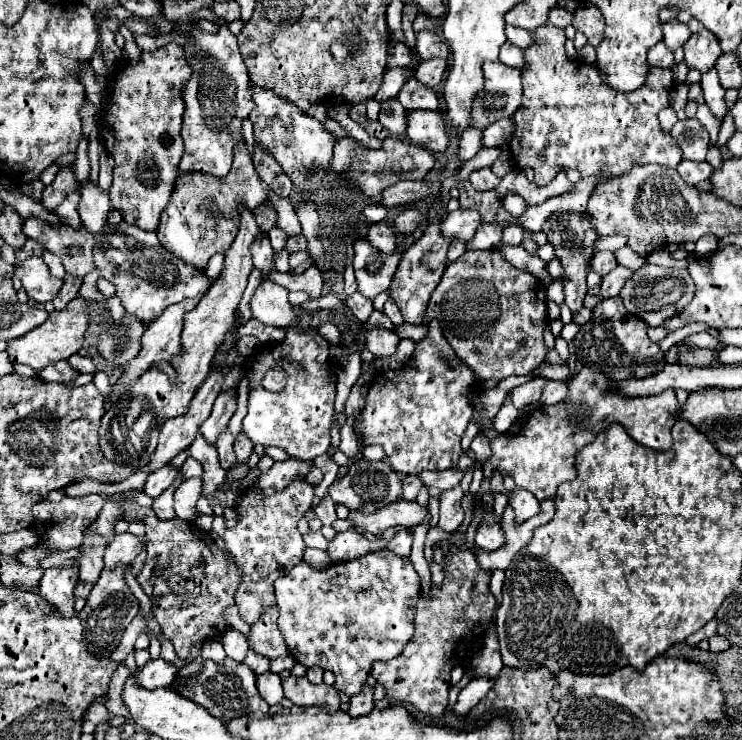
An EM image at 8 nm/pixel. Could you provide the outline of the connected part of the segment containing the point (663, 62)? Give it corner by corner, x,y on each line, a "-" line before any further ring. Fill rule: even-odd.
659,42
649,50
649,64
657,68
673,68
673,52
663,42

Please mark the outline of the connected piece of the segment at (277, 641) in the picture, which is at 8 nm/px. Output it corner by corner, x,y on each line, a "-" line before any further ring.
267,608
261,618
251,624
247,644
251,650
265,658
277,658
287,654
285,642
281,640
281,632
277,628
277,608

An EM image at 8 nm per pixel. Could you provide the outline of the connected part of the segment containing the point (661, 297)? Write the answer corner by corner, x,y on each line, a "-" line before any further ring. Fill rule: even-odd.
647,264
641,270
633,272
633,276
623,284
619,298
631,314
637,314
649,326
659,326
675,312
681,312
693,300
693,294
695,294
695,284
687,268
663,268

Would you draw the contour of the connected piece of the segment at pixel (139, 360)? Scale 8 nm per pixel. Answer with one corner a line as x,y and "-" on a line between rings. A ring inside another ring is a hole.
185,300
185,302
173,304
157,318
157,322
153,320
149,324
147,332
141,338
141,342
143,342
141,352
137,354
137,358
133,358
129,362
129,366
125,368
125,374
117,382
117,386
113,386
113,396
109,400
111,404
121,396
121,392
125,392
125,386
131,384
133,380
137,380
137,376
141,376
153,362
169,360
169,356
175,356
179,352
181,320
183,320
185,312
189,312
193,306
195,306
195,300

